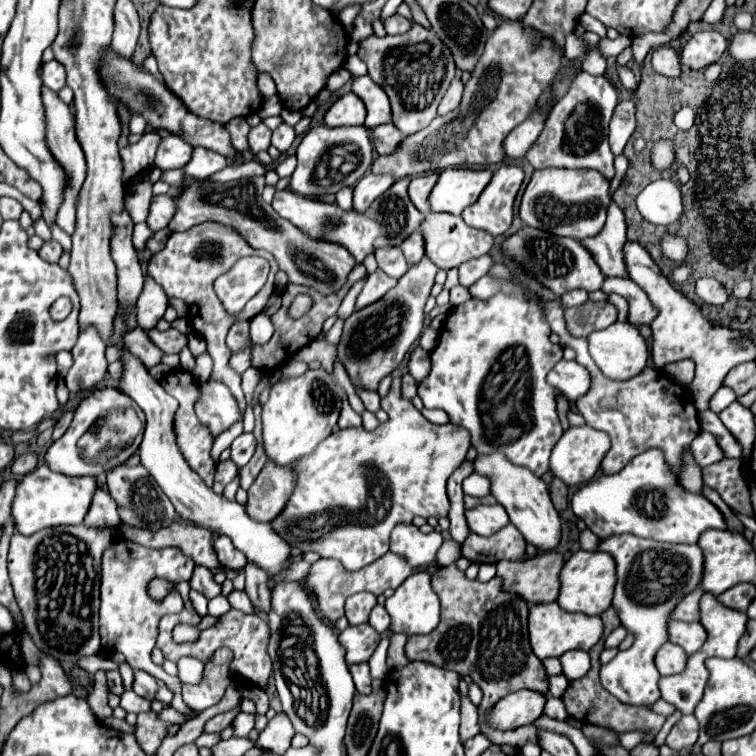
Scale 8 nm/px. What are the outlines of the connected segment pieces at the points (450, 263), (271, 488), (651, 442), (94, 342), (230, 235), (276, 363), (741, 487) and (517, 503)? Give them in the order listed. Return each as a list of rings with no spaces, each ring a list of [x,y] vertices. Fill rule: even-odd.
[[[428,212],[426,220],[420,226],[424,240],[426,240],[426,256],[440,266],[442,270],[450,270],[450,268],[458,268],[462,262],[484,256],[490,252],[490,248],[494,246],[494,238],[484,232],[484,230],[476,230],[468,224],[464,224],[462,216],[452,216],[452,214],[436,214],[436,212]]]
[[[268,460],[256,482],[248,490],[246,510],[250,518],[258,522],[272,522],[284,510],[284,504],[294,492],[294,486],[294,464],[290,464],[288,468],[280,468],[278,464],[272,464],[272,460]]]
[[[546,300],[546,320],[552,326],[552,332],[560,336],[560,346],[574,348],[576,362],[582,364],[590,376],[592,384],[590,390],[576,400],[576,406],[580,414],[584,416],[586,424],[602,430],[610,436],[612,448],[608,456],[602,460],[602,472],[604,474],[616,474],[620,472],[636,454],[646,452],[648,448],[660,448],[664,452],[664,460],[678,478],[682,472],[682,456],[684,450],[690,446],[690,442],[700,434],[700,422],[698,422],[698,410],[692,400],[692,392],[688,386],[672,380],[666,374],[660,374],[660,370],[646,366],[640,376],[634,376],[632,380],[612,380],[600,372],[596,362],[588,354],[588,346],[584,338],[574,338],[568,334],[564,326],[564,310],[558,302]]]
[[[86,328],[76,346],[72,348],[74,364],[66,374],[66,386],[70,392],[84,392],[94,390],[106,376],[106,346],[100,340],[98,332],[94,328]]]
[[[204,222],[198,226],[192,226],[188,232],[172,232],[164,250],[160,250],[158,254],[152,256],[152,260],[148,262],[148,274],[164,288],[164,292],[170,298],[180,298],[184,302],[188,302],[188,310],[190,310],[190,318],[192,318],[192,328],[202,334],[202,338],[208,342],[208,354],[212,356],[212,374],[210,380],[222,380],[222,384],[226,384],[232,392],[232,396],[236,396],[236,400],[240,400],[240,410],[244,414],[246,410],[246,398],[240,386],[240,376],[236,376],[236,372],[232,368],[228,368],[228,360],[230,360],[230,352],[224,344],[224,338],[228,334],[228,328],[238,320],[251,320],[260,314],[268,302],[268,298],[274,292],[274,276],[278,272],[278,264],[272,256],[268,256],[268,252],[260,252],[250,248],[244,240],[240,240],[240,236],[236,232],[232,232],[232,228],[226,228],[224,224],[216,224],[216,222]],[[242,256],[262,256],[270,262],[270,276],[266,286],[250,300],[250,304],[246,304],[246,308],[240,312],[240,316],[232,316],[228,312],[224,312],[212,284],[214,280],[224,274],[224,270],[230,270],[232,264],[242,258]]]
[[[359,264],[352,269],[352,272],[350,272],[346,284],[342,286],[342,290],[336,292],[334,296],[326,296],[326,298],[320,296],[320,294],[308,294],[306,288],[298,288],[298,286],[292,286],[292,284],[286,286],[286,292],[284,292],[284,296],[282,296],[282,308],[272,316],[274,336],[272,336],[270,342],[264,344],[264,346],[256,346],[256,344],[252,344],[252,366],[254,366],[254,368],[264,368],[264,370],[276,370],[276,368],[284,366],[284,364],[288,362],[286,358],[292,358],[292,354],[294,354],[298,348],[310,344],[310,342],[322,332],[322,324],[324,324],[324,320],[326,320],[328,316],[334,316],[334,314],[338,312],[338,308],[340,308],[344,296],[348,294],[348,290],[350,290],[355,282],[362,280],[362,278],[366,278],[366,268],[363,264]],[[298,294],[308,294],[308,296],[312,298],[312,308],[310,308],[302,318],[292,320],[292,318],[288,316],[288,308],[290,308],[294,296],[298,296]]]
[[[720,460],[702,468],[702,480],[706,486],[716,490],[720,498],[738,514],[754,516],[754,508],[750,504],[750,490],[742,478],[742,460]]]
[[[494,452],[490,456],[478,454],[474,460],[474,470],[492,480],[492,496],[504,506],[510,522],[520,530],[520,534],[532,546],[536,546],[538,550],[550,552],[560,544],[560,536],[562,536],[560,514],[554,508],[548,486],[542,482],[542,478],[534,476],[528,468],[512,464],[502,452]]]

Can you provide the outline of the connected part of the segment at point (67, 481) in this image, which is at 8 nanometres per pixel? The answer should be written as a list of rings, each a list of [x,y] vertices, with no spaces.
[[[40,464],[34,472],[26,474],[18,484],[18,492],[12,502],[12,520],[16,532],[22,536],[32,536],[34,532],[40,532],[44,528],[82,524],[94,492],[96,492],[96,478],[90,476],[70,478],[52,472],[48,464]]]

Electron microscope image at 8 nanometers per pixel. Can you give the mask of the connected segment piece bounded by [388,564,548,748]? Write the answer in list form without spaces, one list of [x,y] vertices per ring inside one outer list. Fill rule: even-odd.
[[[456,564],[442,566],[440,570],[436,570],[432,576],[432,588],[440,596],[440,622],[446,626],[438,626],[432,634],[420,634],[410,638],[404,634],[392,634],[388,648],[388,668],[402,668],[410,664],[410,660],[424,660],[444,670],[458,672],[462,676],[468,674],[484,692],[484,700],[478,706],[478,724],[482,734],[492,744],[514,744],[522,748],[526,742],[538,742],[534,726],[522,726],[516,730],[496,730],[488,724],[490,708],[508,692],[528,688],[548,694],[548,676],[528,642],[528,604],[514,594],[502,592],[498,578],[492,578],[486,584],[478,580],[468,580],[464,572],[456,568]]]

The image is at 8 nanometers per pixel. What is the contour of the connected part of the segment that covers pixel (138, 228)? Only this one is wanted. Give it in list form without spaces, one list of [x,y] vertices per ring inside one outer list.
[[[146,222],[134,226],[134,248],[138,250],[138,254],[140,254],[142,250],[146,250],[146,240],[150,240],[152,234],[154,234],[154,232],[148,228]]]

